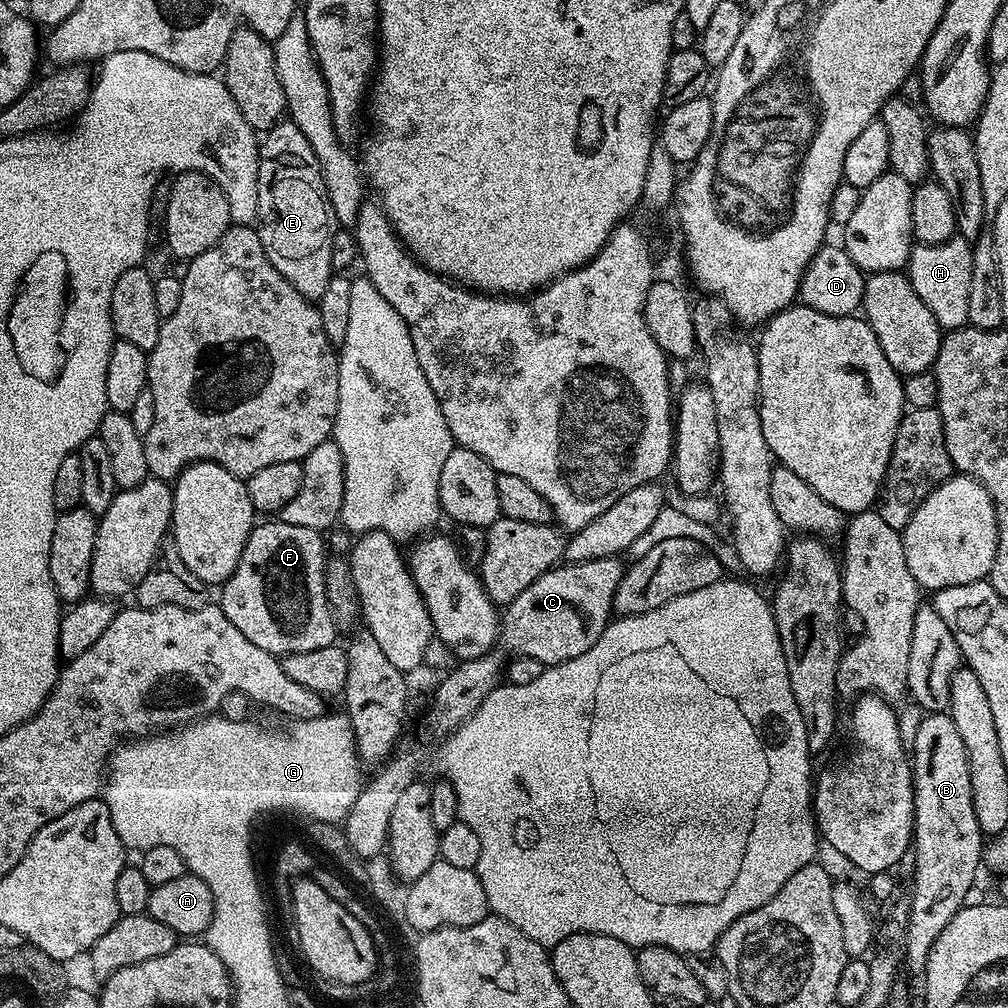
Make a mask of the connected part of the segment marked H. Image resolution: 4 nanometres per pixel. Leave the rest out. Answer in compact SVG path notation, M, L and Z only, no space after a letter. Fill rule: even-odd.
M951 236L941 244L916 244L908 256L906 275L914 286L918 298L926 302L930 314L942 330L963 328L970 314L970 270L972 269L972 244L963 236Z

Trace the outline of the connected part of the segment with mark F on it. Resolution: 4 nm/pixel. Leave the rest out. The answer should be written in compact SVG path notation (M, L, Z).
M278 518L269 520L272 520L269 524L257 523L248 535L234 574L230 574L228 581L219 589L218 607L230 622L234 622L234 626L238 626L238 630L242 630L242 634L246 634L246 638L250 638L250 642L254 642L254 646L274 657L331 648L337 643L338 633L331 622L324 585L325 537L314 530L306 530L306 526L290 526Z

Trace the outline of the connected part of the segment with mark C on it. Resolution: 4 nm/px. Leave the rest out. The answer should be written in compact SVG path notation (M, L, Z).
M602 558L581 564L564 562L539 576L503 609L499 617L499 647L504 647L509 657L537 659L545 666L561 664L570 658L578 658L578 654L586 654L586 650L598 642L613 619L614 590L618 590L618 582L624 577L625 570L625 565L620 562L616 558Z

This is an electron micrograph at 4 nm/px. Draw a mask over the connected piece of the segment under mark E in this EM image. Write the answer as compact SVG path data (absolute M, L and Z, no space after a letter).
M284 118L263 133L258 162L258 190L254 207L254 227L260 235L266 258L308 300L318 302L334 274L330 262L330 242L338 231L334 207L323 182L314 150L302 130Z

